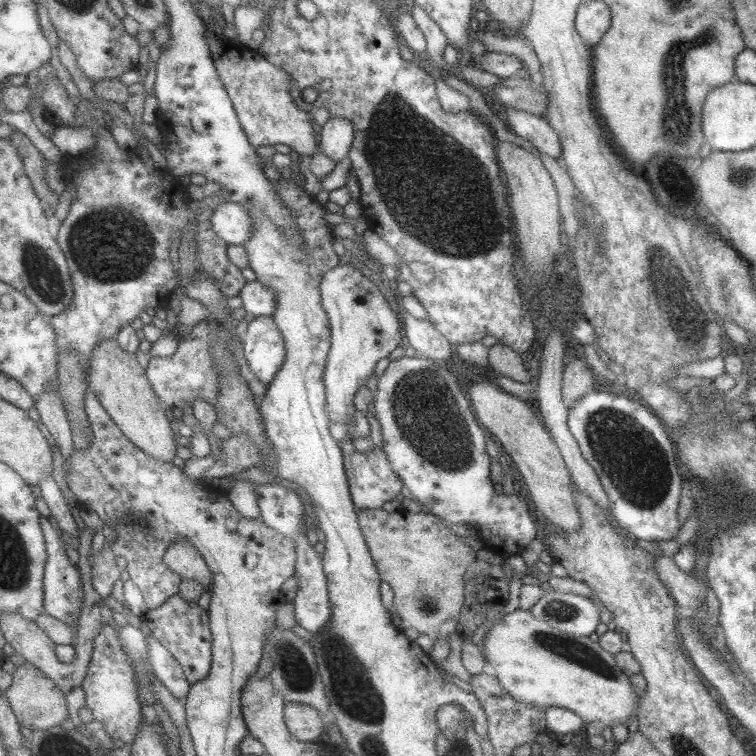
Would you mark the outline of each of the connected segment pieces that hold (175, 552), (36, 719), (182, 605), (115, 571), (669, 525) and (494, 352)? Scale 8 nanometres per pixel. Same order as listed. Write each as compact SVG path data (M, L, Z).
M176 539L167 549L163 556L163 561L166 563L168 568L171 568L175 573L182 576L182 579L194 579L195 581L200 581L205 592L210 592L208 590L208 585L210 584L210 579L213 574L208 568L207 562L204 557L198 552L198 549L191 544L190 541L183 541L182 539Z
M24 662L16 666L13 675L12 685L3 690L12 712L18 722L30 731L49 730L52 726L62 725L68 718L68 703L65 694L50 681L40 669L37 669L31 662Z
M179 592L169 596L160 606L148 609L143 618L151 625L153 636L170 651L181 664L190 684L205 679L212 662L213 636L210 628L210 611L202 609L198 601L188 602Z
M105 524L101 533L105 536L104 546L99 551L94 551L91 548L89 563L91 564L93 587L105 600L111 594L116 580L122 577L122 570L116 565L117 558L111 552L112 543L115 541L115 528Z
M619 387L595 388L569 404L567 425L610 499L613 522L638 539L676 538L681 530L678 507L682 481L678 450L662 419L650 407L626 398Z
M498 343L490 347L488 362L496 372L516 380L516 382L530 382L532 380L532 376L524 367L521 354L506 344Z

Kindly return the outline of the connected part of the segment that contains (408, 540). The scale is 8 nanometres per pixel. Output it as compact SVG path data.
M358 509L359 527L365 536L369 551L380 573L381 579L390 584L395 597L394 606L401 620L408 622L408 626L416 628L421 634L434 640L449 640L449 634L456 632L459 623L459 612L465 601L465 582L463 579L469 564L476 558L476 551L456 536L450 528L446 528L447 521L423 509L418 513L406 512L399 509L387 512L384 509Z

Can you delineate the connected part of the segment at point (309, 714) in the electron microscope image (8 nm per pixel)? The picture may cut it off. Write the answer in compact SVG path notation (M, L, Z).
M303 703L285 704L284 719L288 731L304 742L317 742L324 732L324 718L318 710Z

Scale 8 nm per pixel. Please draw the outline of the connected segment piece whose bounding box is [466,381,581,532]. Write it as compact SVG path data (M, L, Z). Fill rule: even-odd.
M480 382L480 384L474 384L472 388L468 388L467 395L471 399L473 404L473 411L479 420L479 423L490 432L493 439L495 439L498 445L510 454L510 458L514 460L516 468L520 470L520 478L524 482L524 487L527 488L532 496L532 502L552 524L559 526L560 530L564 532L577 531L581 527L580 515L578 509L574 505L574 493L576 488L573 480L571 479L569 470L566 468L563 456L559 451L558 445L554 442L550 431L546 429L542 419L538 415L538 411L535 405L532 405L529 401L516 395L512 395L501 387L495 386L490 382Z

